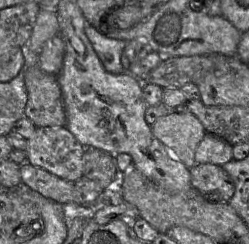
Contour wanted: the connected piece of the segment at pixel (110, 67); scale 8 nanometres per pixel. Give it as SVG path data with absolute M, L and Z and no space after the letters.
M88 23L85 33L106 71L113 74L127 72L122 65L121 57L128 41L111 38Z

